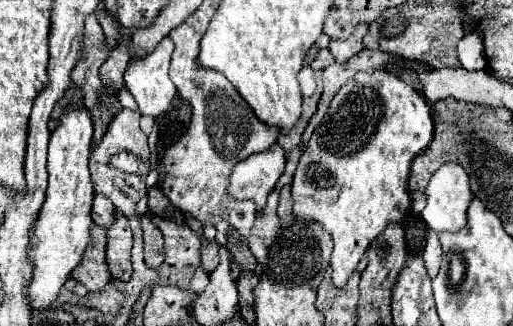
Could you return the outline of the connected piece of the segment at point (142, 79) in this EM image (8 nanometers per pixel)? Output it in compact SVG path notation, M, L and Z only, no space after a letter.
M165 37L153 53L143 59L131 59L125 73L125 87L137 101L141 115L159 117L171 107L177 93L169 79L169 61L173 55L173 41Z

